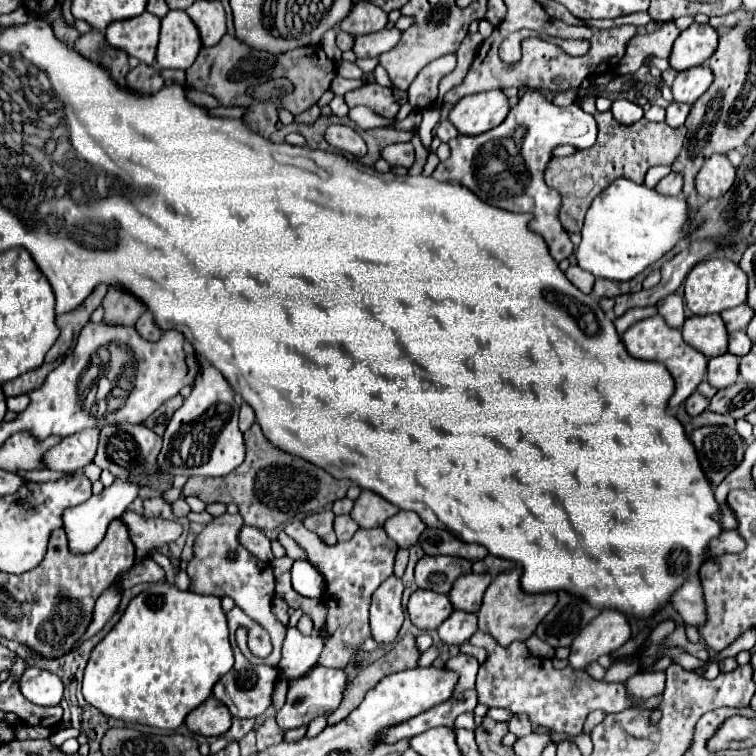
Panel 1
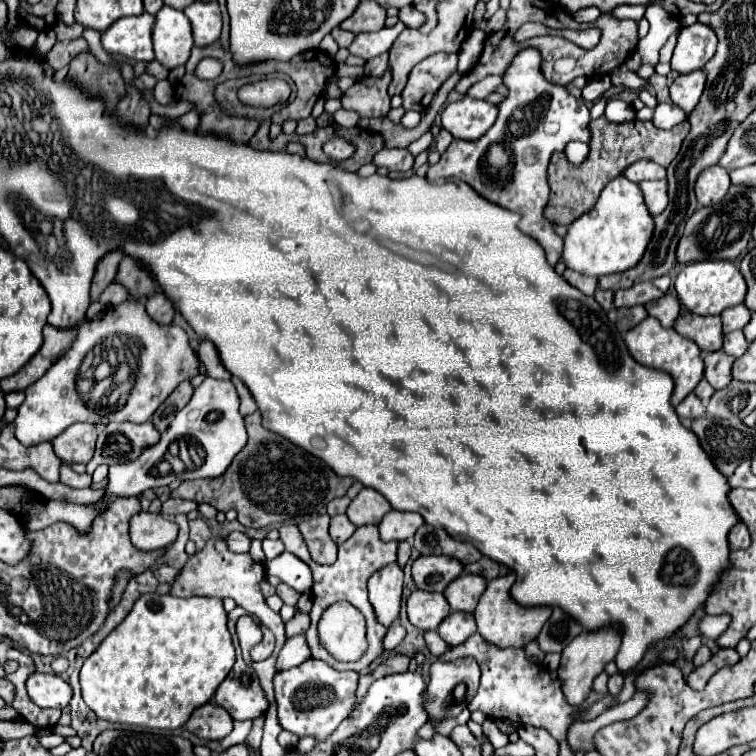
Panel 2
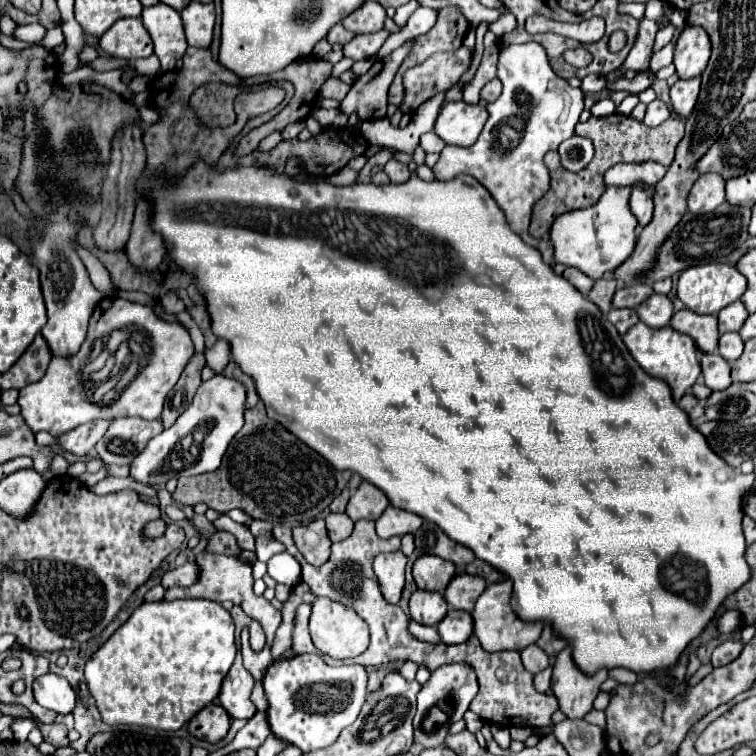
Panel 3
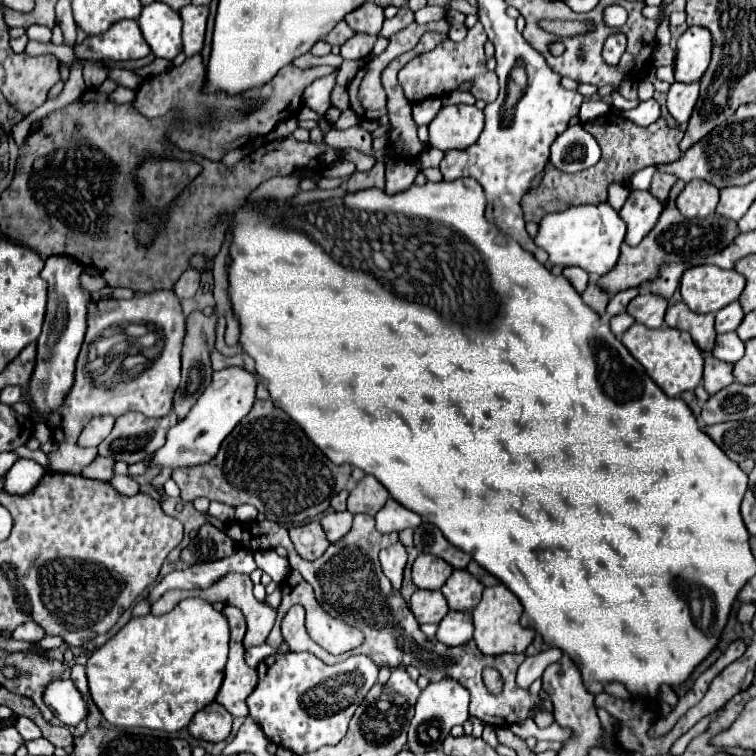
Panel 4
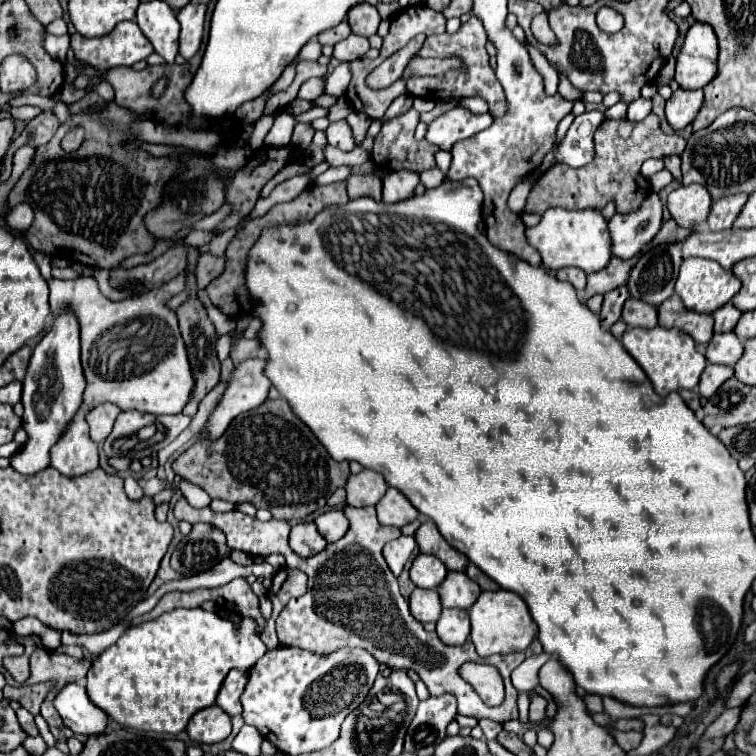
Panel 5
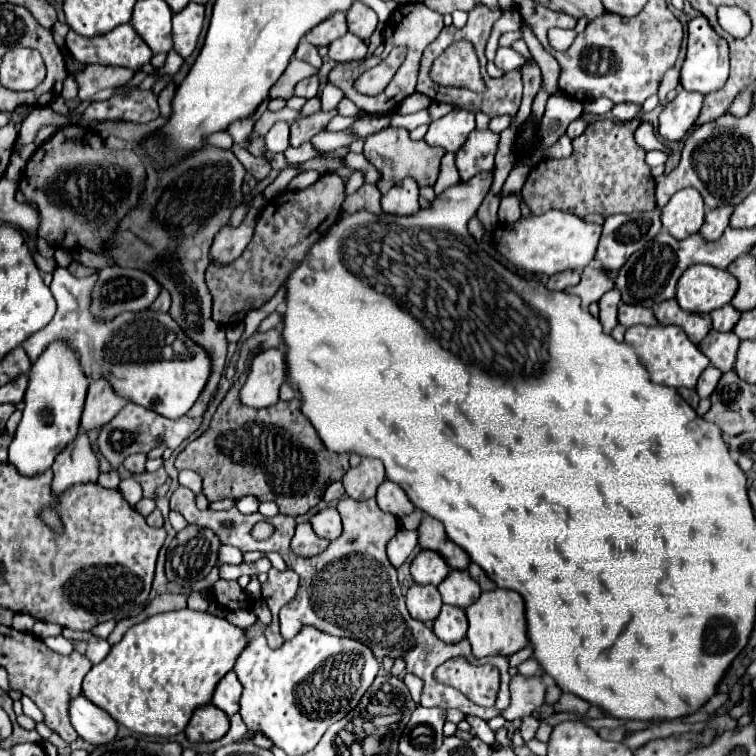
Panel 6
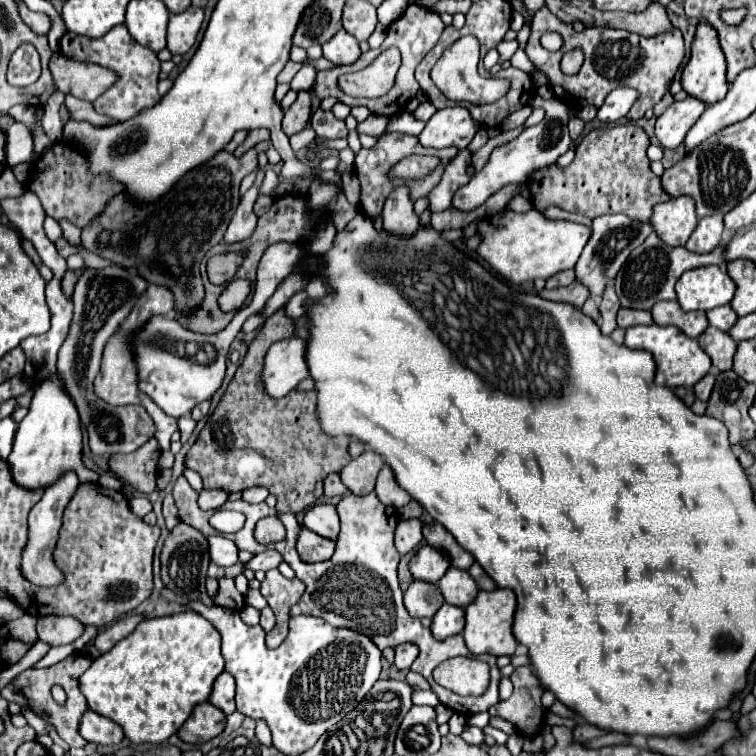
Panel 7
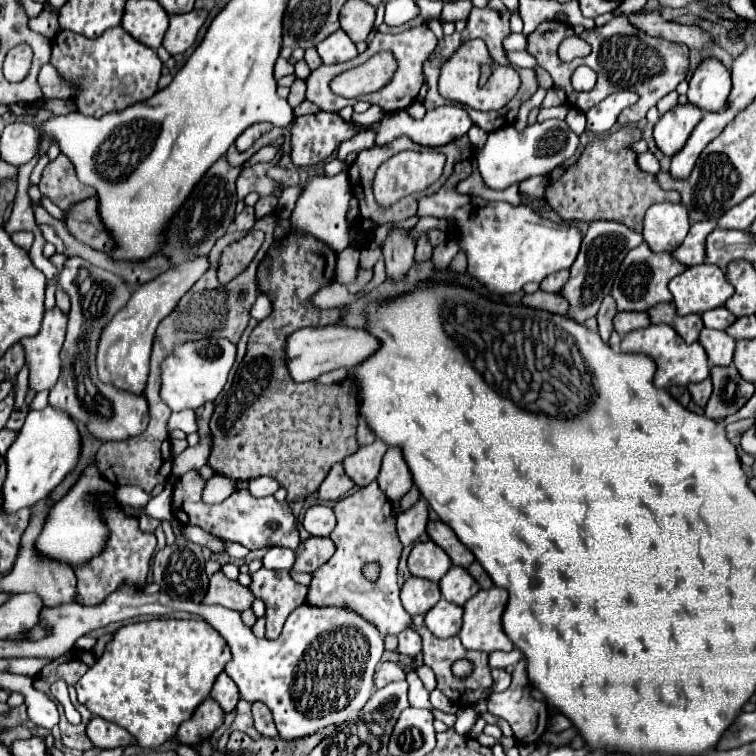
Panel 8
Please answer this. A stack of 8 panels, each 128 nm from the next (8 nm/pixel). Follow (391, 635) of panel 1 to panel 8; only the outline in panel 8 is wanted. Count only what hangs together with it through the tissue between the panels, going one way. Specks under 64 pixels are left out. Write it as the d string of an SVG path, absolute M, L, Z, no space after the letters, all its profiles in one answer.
M420 498L414 506L404 510L396 520L396 530L402 546L416 542L426 530L426 522L428 522L428 502Z

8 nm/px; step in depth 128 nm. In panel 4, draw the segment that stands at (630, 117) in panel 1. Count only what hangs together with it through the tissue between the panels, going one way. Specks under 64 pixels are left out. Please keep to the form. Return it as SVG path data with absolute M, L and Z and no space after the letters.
M588 100L580 108L580 122L590 122L590 120L606 114L608 110L610 110L610 104L606 104L602 100Z

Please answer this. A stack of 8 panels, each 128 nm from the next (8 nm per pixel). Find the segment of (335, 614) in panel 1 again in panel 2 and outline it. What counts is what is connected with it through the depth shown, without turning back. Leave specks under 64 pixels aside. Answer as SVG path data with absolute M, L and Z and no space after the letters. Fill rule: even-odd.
M282 526L280 530L280 540L284 542L286 550L292 552L294 556L298 556L302 562L306 562L312 570L312 610L310 610L310 628L306 632L306 642L310 646L310 652L312 652L312 658L318 658L318 660L324 660L326 664L330 664L332 668L336 670L364 670L368 668L378 656L384 654L384 636L388 632L386 626L382 626L376 618L376 612L372 608L368 599L368 590L366 590L366 582L368 578L372 576L372 572L376 572L378 568L382 568L386 562L392 562L396 558L396 548L398 548L398 542L382 542L380 536L378 536L378 528L376 526L360 526L356 528L354 536L350 536L344 544L338 546L338 560L330 566L320 566L316 562L310 560L310 554L306 550L306 544L300 536L300 530L296 526ZM338 600L346 600L346 602L352 602L364 616L366 616L366 624L368 624L368 652L366 656L362 656L360 660L356 662L338 662L334 660L332 656L328 656L326 650L318 650L318 634L316 634L316 624L318 624L318 618L322 614L322 610L328 606L328 604L334 604Z

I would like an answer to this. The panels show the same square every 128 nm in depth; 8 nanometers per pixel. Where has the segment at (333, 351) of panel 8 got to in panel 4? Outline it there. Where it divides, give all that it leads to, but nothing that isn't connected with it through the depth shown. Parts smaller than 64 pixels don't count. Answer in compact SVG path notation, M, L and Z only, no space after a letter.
M230 366L220 372L214 372L210 386L194 404L190 414L180 424L170 428L166 444L152 458L152 466L182 468L182 466L196 466L196 464L204 464L212 460L222 440L254 406L256 386L258 386L258 378L240 366Z

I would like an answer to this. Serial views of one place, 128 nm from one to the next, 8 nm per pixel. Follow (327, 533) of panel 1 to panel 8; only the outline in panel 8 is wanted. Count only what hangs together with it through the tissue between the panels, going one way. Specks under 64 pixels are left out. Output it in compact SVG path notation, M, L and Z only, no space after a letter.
M308 538L304 548L298 552L294 572L316 572L322 564L326 564L334 554L334 542L330 538Z

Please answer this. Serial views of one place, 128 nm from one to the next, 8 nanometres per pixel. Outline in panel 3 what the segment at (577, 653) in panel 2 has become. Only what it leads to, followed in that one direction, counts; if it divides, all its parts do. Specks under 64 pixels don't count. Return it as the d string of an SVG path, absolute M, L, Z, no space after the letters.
M566 646L552 670L552 692L558 698L560 710L570 720L580 720L592 710L594 698L600 694L600 684L608 678L608 670L594 676L584 676L572 660L572 648Z

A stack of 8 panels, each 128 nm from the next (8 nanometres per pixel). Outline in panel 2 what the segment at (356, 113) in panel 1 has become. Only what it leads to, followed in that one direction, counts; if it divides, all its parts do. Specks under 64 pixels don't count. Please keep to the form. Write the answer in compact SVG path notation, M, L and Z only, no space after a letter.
M338 110L338 112L332 114L332 118L334 118L334 122L336 122L338 126L342 126L342 128L355 127L360 120L360 116L356 114L356 112L350 112L350 110Z

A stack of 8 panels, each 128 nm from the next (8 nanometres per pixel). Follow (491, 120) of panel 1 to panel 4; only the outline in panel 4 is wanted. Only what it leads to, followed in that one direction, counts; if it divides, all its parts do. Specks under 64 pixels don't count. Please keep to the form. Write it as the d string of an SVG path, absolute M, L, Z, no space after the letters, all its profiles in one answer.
M444 106L428 124L428 144L438 150L460 150L474 144L484 128L484 112L476 106Z

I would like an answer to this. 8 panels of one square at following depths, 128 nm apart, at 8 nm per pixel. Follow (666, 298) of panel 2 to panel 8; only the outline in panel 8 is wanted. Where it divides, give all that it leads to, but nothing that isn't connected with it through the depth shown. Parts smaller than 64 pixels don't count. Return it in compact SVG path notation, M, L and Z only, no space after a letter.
M618 312L614 316L614 330L620 336L626 336L628 332L638 330L638 328L646 328L646 326L650 326L646 312Z

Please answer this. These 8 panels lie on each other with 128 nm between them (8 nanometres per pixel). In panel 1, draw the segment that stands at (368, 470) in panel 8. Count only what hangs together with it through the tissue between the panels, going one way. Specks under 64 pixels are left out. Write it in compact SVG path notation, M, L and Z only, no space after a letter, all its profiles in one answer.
M362 490L360 498L354 502L350 516L360 528L376 528L376 526L382 526L386 518L394 516L396 512L398 508L388 500L384 500L382 496L378 496L376 492Z

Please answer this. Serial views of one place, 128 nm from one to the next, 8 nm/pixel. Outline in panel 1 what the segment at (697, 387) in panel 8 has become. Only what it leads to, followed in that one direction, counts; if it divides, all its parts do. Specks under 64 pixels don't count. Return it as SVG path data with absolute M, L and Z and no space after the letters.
M720 354L712 356L708 360L708 382L714 388L726 388L738 378L738 356L732 354Z

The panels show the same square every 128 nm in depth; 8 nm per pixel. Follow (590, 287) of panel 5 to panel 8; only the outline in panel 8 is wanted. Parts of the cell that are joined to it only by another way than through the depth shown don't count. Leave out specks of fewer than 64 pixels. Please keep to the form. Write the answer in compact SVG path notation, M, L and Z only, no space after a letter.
M538 290L534 294L526 294L522 298L522 306L544 310L544 312L550 312L550 314L564 314L568 310L568 304L564 304L564 300L560 300L560 296L548 294L548 292L542 292L542 290Z

